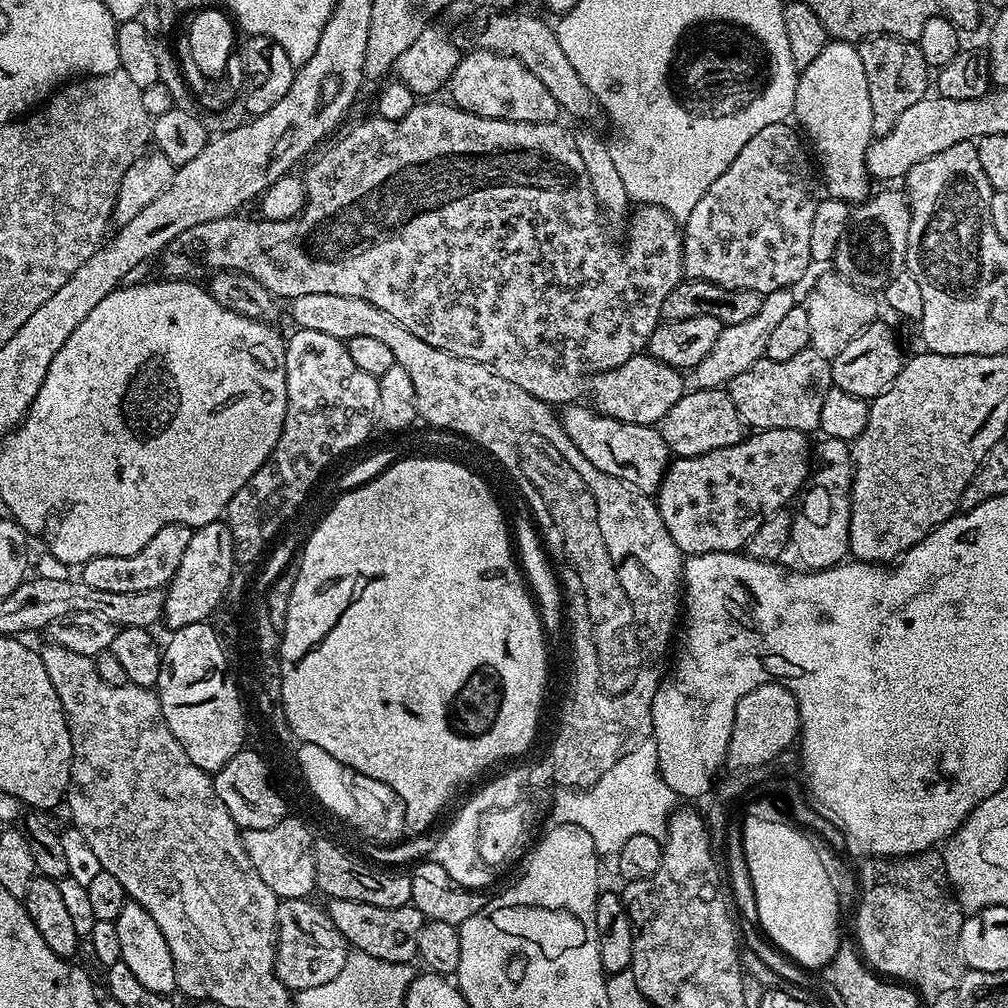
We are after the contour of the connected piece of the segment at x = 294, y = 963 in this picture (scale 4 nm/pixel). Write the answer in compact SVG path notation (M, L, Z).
M290 898L280 900L276 915L276 977L289 990L299 990L310 986L322 986L322 982L330 982L346 966L346 958L350 945L342 934L338 934L338 926L330 922L327 911L311 899Z

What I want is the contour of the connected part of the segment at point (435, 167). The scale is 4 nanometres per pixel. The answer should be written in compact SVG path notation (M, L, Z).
M417 102L406 118L371 118L354 125L345 136L337 135L327 145L329 148L302 172L304 208L296 219L243 220L243 215L237 214L182 230L182 234L171 240L158 257L158 263L164 267L163 275L169 280L200 282L214 272L245 272L250 278L262 282L273 296L285 296L288 302L302 294L343 294L346 298L362 298L362 302L370 302L370 306L378 306L378 310L390 314L394 322L406 326L406 330L422 338L422 342L430 342L430 346L446 354L485 364L494 374L506 378L506 382L514 382L514 386L522 386L526 394L534 394L534 398L543 404L563 406L579 401L580 387L583 384L585 387L586 378L597 372L614 370L647 349L648 339L654 334L656 325L661 323L662 301L685 279L681 225L666 210L653 204L641 204L627 221L628 241L624 248L616 249L604 233L605 221L594 192L590 190L590 174L586 174L586 162L582 162L578 154L575 135L571 131L568 133L560 122L539 124L495 120L464 112L451 102L428 103L432 102Z

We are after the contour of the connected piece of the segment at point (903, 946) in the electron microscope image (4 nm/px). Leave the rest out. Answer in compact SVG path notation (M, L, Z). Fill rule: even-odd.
M939 851L916 852L900 864L870 864L864 870L864 884L858 890L859 902L855 943L863 959L877 973L911 986L925 998L959 989L960 977L966 971L966 965L960 959L960 927L966 916L948 883L944 857Z

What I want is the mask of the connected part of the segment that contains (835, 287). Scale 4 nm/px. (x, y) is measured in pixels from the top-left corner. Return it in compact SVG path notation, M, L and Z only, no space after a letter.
M829 270L813 284L804 307L809 314L810 346L832 359L842 352L842 346L852 341L868 324L877 319L879 301L871 293L858 289L840 273Z

